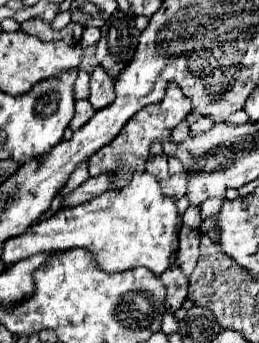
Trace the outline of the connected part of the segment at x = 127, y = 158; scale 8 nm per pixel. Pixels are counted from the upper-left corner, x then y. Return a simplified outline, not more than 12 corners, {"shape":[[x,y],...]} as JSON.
{"shape":[[177,83],[143,107],[89,161],[111,189],[145,171],[149,147],[169,141],[191,111]]}

